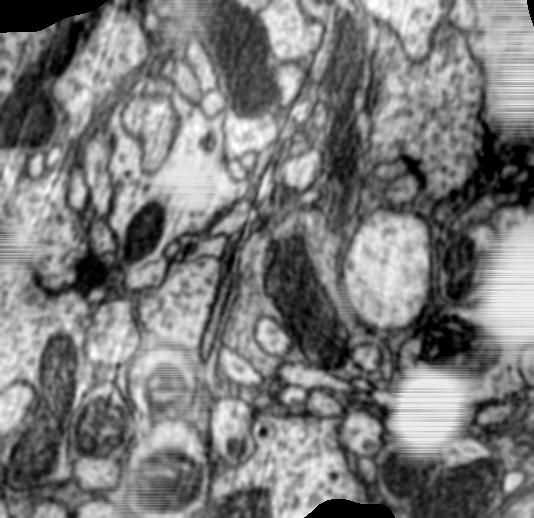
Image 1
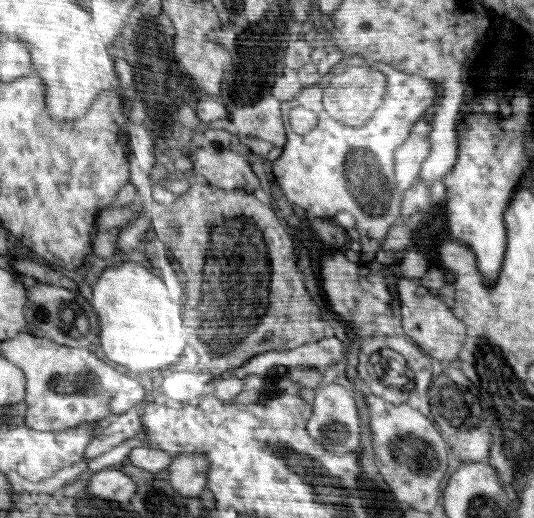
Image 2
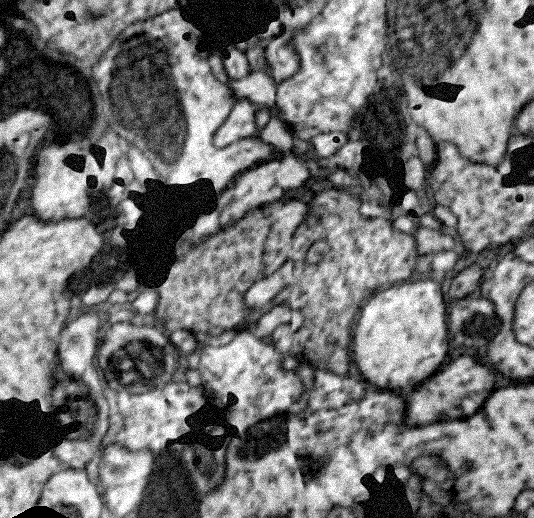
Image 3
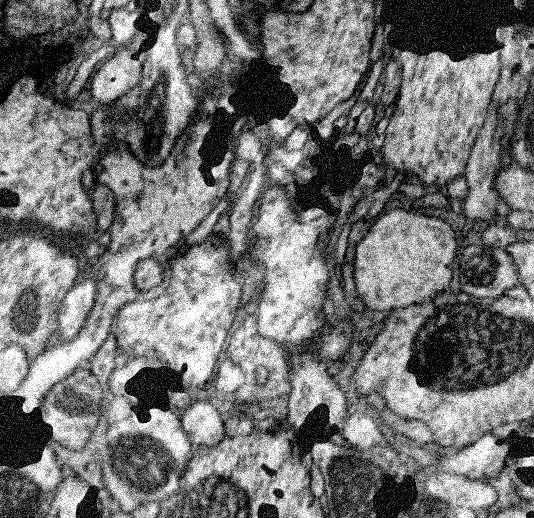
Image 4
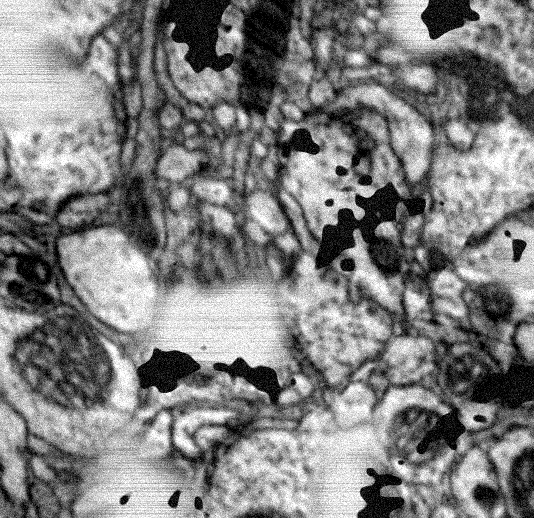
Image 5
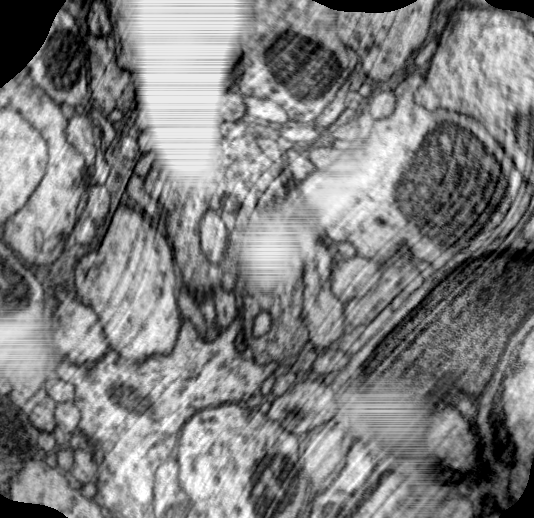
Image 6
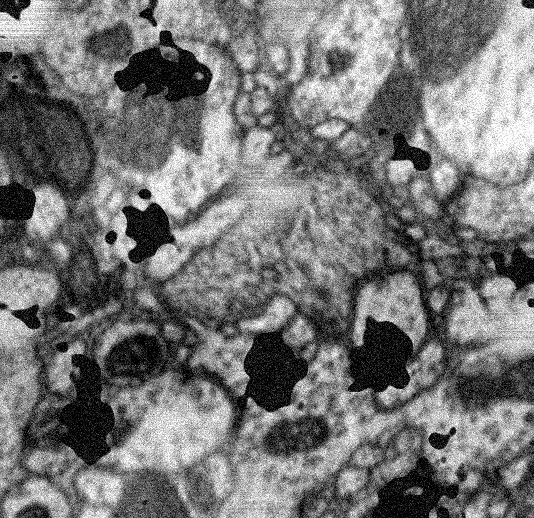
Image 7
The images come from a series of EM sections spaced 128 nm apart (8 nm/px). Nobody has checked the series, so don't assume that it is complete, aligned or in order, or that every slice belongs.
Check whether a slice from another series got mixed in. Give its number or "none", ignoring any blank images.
none

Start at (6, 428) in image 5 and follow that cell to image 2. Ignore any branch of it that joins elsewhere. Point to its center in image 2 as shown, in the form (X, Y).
(2, 380)

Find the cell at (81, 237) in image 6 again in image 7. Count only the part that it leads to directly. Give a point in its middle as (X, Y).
(437, 300)

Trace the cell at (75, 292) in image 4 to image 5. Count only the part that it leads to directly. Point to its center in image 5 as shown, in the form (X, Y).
(446, 286)

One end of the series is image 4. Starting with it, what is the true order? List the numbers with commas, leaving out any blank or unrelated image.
4, 5, 1, 2, 3, 7, 6

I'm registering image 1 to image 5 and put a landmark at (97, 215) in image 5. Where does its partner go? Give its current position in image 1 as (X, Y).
(385, 187)

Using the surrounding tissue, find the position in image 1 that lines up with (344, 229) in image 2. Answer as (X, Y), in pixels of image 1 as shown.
(179, 248)

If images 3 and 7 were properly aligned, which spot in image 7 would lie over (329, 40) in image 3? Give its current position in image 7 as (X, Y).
(345, 26)

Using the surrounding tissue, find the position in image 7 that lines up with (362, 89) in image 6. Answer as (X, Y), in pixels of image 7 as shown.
(277, 54)

